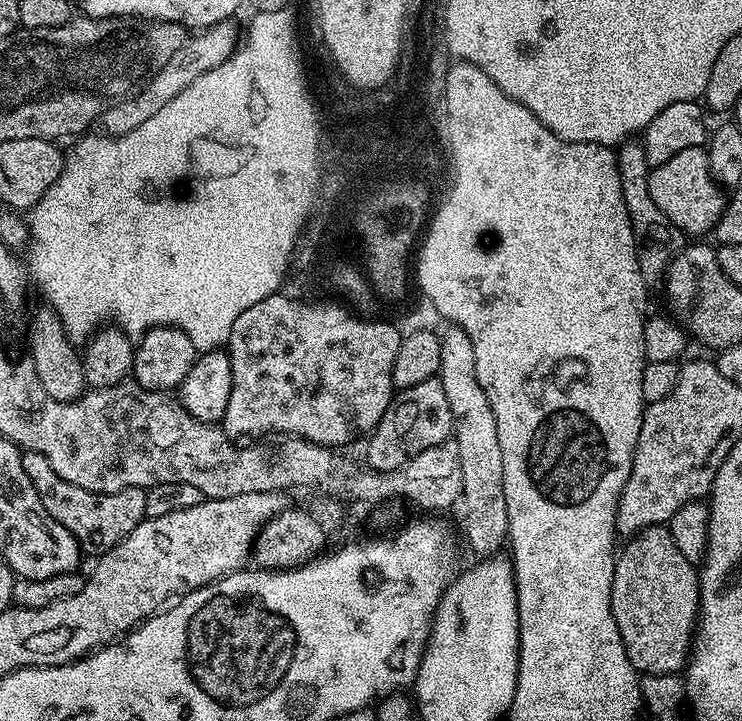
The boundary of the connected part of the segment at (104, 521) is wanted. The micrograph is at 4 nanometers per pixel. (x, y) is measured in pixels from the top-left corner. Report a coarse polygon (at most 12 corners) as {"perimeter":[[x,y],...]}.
{"perimeter":[[37,452],[22,467],[46,514],[81,545],[112,548],[147,517],[148,493],[82,490]]}

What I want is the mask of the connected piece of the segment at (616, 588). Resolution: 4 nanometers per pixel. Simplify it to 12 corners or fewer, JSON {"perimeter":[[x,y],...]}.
{"perimeter":[[667,527],[623,545],[612,613],[644,676],[680,674],[700,574]]}

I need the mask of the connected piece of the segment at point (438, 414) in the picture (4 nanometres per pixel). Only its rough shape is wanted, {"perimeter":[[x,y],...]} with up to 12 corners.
{"perimeter":[[439,378],[401,388],[367,437],[393,472],[452,435]]}

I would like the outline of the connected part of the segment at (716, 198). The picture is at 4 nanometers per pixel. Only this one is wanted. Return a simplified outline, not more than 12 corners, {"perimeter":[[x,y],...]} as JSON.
{"perimeter":[[704,148],[649,171],[650,198],[685,237],[711,233],[726,196]]}

